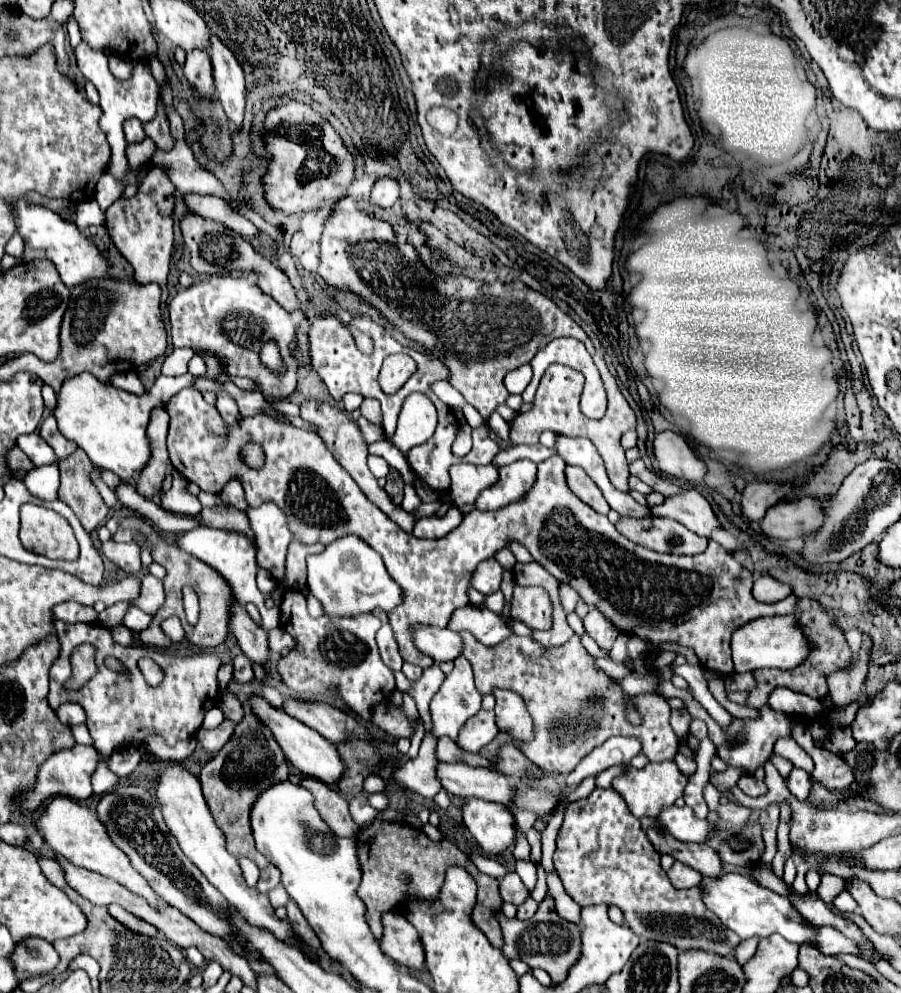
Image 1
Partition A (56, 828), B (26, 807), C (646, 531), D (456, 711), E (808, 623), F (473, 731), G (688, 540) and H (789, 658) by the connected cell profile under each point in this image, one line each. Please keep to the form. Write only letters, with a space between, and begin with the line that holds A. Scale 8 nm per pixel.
A
B
C G
D
E
F
H

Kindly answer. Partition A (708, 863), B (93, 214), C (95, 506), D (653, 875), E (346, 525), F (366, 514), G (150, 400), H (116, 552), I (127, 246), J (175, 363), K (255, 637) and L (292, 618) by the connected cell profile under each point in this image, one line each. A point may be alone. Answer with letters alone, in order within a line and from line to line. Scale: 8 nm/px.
A
B
C
D
E F
G
H
I
J
K
L

